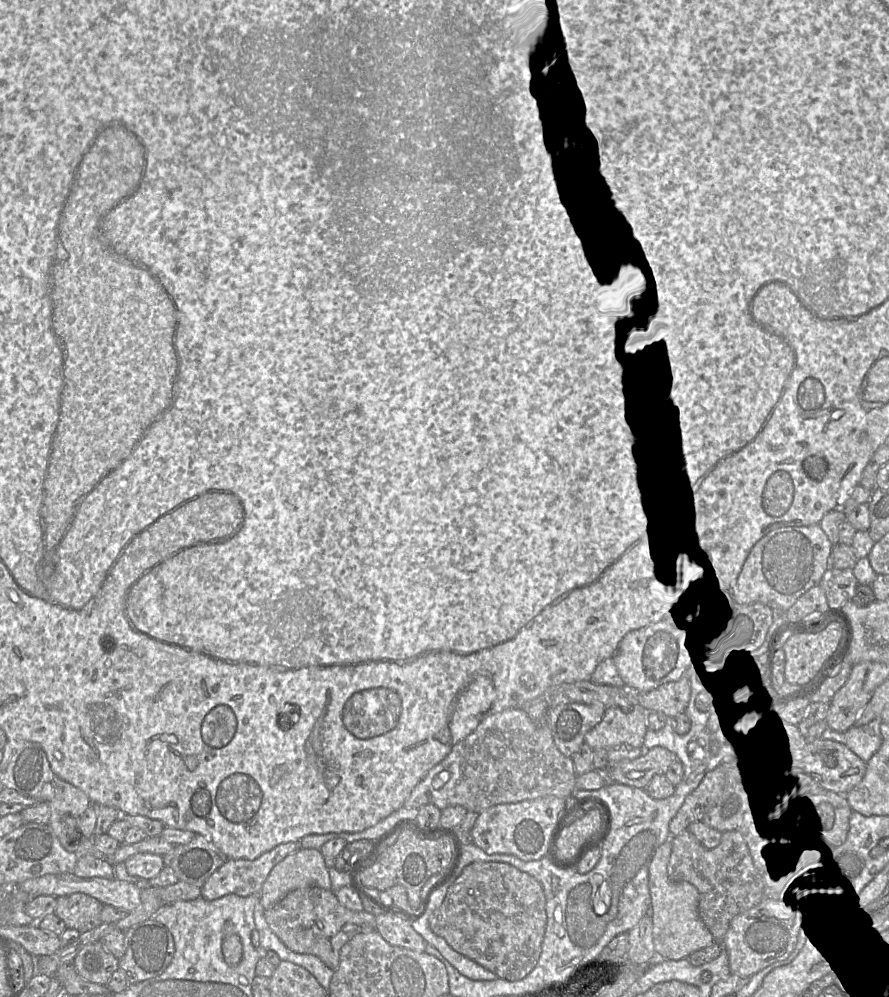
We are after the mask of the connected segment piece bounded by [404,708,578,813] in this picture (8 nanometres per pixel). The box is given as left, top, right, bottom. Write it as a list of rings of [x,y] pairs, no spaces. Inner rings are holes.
[[[508,708],[484,718],[471,734],[457,743],[415,786],[404,807],[419,809],[424,805],[434,804],[443,810],[449,806],[461,805],[468,811],[480,813],[503,803],[516,803],[547,796],[565,799],[576,790],[577,776],[573,759],[559,751],[549,725],[536,724],[521,708]]]

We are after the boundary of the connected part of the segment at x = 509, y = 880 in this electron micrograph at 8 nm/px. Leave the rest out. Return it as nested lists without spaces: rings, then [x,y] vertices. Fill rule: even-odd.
[[[476,861],[465,866],[448,887],[441,905],[429,917],[432,932],[445,939],[453,950],[509,981],[521,980],[535,968],[546,923],[546,898],[541,883],[508,863],[491,861]]]

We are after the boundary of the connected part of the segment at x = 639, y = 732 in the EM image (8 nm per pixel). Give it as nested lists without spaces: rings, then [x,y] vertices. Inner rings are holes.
[[[642,706],[632,710],[609,707],[602,721],[586,733],[585,742],[592,749],[608,750],[618,745],[642,748],[648,730],[647,714]]]

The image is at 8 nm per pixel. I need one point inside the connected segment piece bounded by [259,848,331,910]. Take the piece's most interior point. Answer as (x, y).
(305, 867)

